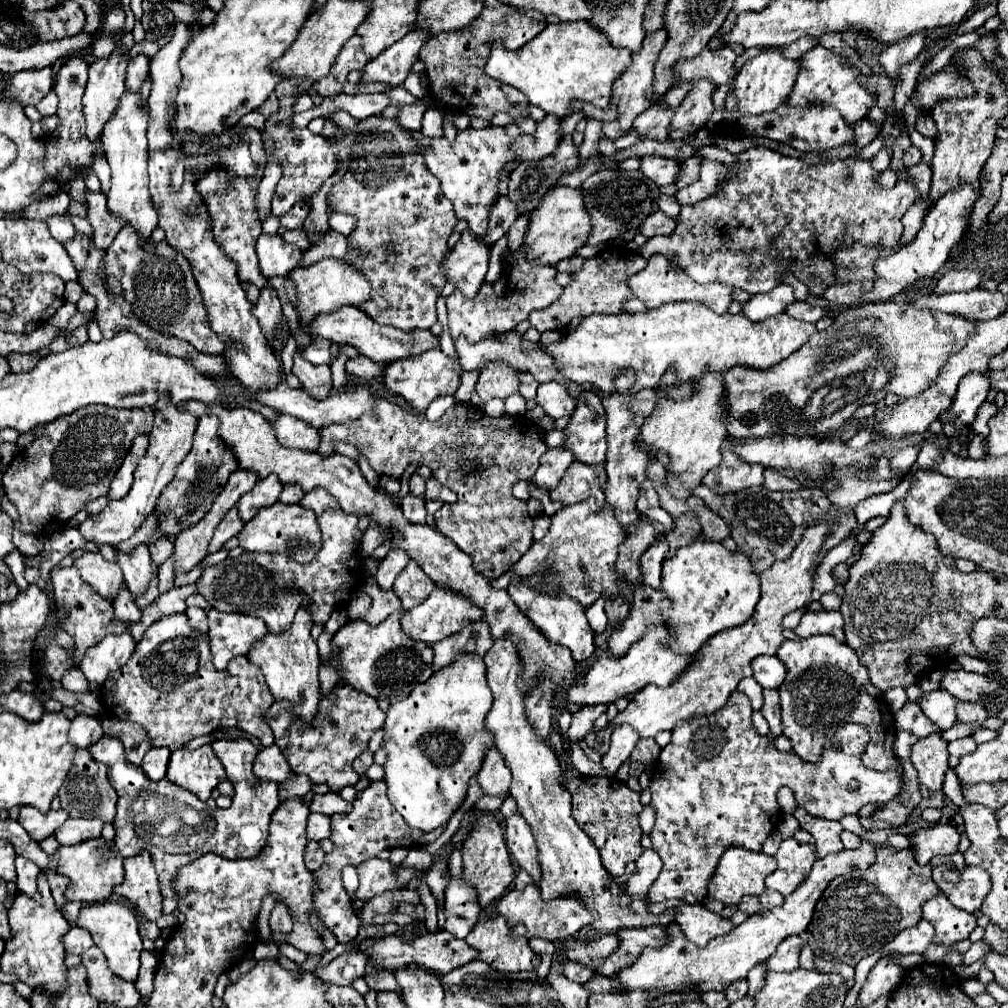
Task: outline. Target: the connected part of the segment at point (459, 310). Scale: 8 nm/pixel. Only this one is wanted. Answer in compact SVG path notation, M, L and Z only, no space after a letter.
M521 245L511 255L511 269L505 271L505 281L501 275L501 279L495 283L483 283L473 299L465 299L457 289L447 297L449 333L453 341L463 335L471 343L479 343L481 339L485 339L485 335L511 331L517 323L527 319L533 309L549 307L563 291L563 287L557 285L555 275L557 269L553 265L533 265L527 259L527 247Z

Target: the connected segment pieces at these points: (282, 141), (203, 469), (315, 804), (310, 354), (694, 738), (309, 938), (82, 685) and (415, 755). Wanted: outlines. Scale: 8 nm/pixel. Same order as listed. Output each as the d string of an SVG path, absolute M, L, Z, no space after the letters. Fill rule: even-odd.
M283 79L275 87L275 93L279 99L279 111L269 115L265 121L265 131L273 137L277 145L277 155L283 167L283 177L275 187L275 195L271 203L271 213L277 217L287 213L297 201L303 201L305 197L313 195L323 185L323 181L331 177L337 169L337 159L331 151L331 141L325 139L323 135L311 133L309 129L297 129L297 125L293 123L293 113L295 113L293 105L299 99L297 87L299 87L299 79Z
M205 415L197 423L193 449L177 467L175 479L163 489L155 513L161 513L161 529L165 535L179 535L183 529L195 525L205 511L213 505L213 499L219 495L221 487L225 487L229 475L237 469L237 459L231 455L231 449L217 437L219 419L213 415Z
M337 793L315 795L309 807L311 807L311 811L323 813L323 815L335 815L335 813L349 813L351 811L351 803L343 801Z
M313 339L313 343L307 349L303 349L303 355L313 365L331 365L331 361L333 361L331 343L325 339Z
M733 691L727 705L715 711L709 717L697 717L695 721L680 721L674 727L671 743L661 749L659 765L661 773L653 777L651 781L651 805L657 811L655 825L651 829L651 841L653 849L663 859L663 871L657 877L657 881L649 889L649 901L667 901L667 899L681 899L685 903L701 903L707 895L707 883L713 875L721 855L737 845L741 849L761 851L761 845L765 837L777 827L779 821L779 805L775 799L775 793L779 787L789 787L797 803L813 817L821 819L835 819L839 821L845 815L855 815L863 805L867 803L881 803L885 805L897 795L899 779L895 771L877 773L873 769L867 769L861 765L861 753L865 751L865 745L869 741L869 733L861 725L843 725L843 739L845 739L845 751L837 751L831 747L825 747L821 763L813 765L803 761L795 753L781 753L773 747L769 747L767 737L761 737L751 721L753 709L749 699ZM857 779L857 789L849 789L849 781Z
M293 921L293 930L289 935L273 932L272 939L276 944L289 943L295 948L312 955L327 953L321 938L311 926L298 921Z
M71 667L71 669L63 675L61 683L63 683L63 687L65 687L67 691L73 691L73 693L85 693L85 691L89 691L89 681L85 679L85 675L81 673L79 667Z
M473 653L457 655L449 667L433 673L433 677L419 685L405 701L397 701L387 709L387 719L383 725L383 749L387 751L387 761L383 763L387 797L409 827L433 831L441 823L449 821L451 815L459 809L465 799L467 781L479 773L487 749L495 745L493 733L485 727L489 709L491 691L485 679L485 663L483 657Z

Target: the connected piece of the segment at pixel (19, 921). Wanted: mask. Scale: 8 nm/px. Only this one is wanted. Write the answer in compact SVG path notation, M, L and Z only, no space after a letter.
M39 871L37 875L37 887L41 895L41 903L35 903L29 895L23 893L15 895L13 907L9 909L9 925L11 925L11 939L5 943L5 953L1 957L1 971L13 973L19 977L19 981L27 983L29 987L41 985L45 991L61 993L67 987L65 981L65 949L61 943L61 937L69 931L67 919L61 915L61 911L55 907L55 901L51 897L51 889L47 883L47 871Z

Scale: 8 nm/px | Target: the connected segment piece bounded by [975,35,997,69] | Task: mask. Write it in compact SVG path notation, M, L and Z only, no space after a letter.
M989 35L989 37L981 37L979 43L975 45L975 49L979 49L979 51L983 53L983 57L989 61L989 65L995 69L993 59L995 59L995 49L997 49L997 39L995 39L993 35Z

